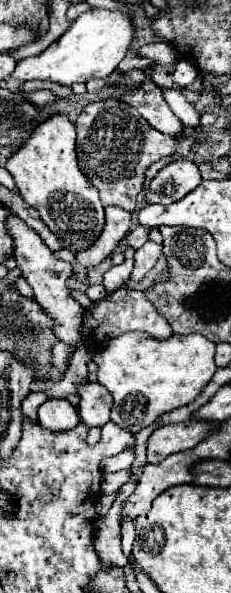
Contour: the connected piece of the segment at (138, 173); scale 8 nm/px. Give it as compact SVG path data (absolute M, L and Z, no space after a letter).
M99 100L93 104L87 104L85 110L79 114L77 122L77 160L81 172L95 184L95 188L101 194L103 206L119 206L127 212L133 212L137 208L137 196L143 190L143 180L147 168L157 162L163 156L175 154L179 148L179 138L161 134L159 130L151 128L147 120L129 104L123 104L119 100Z

